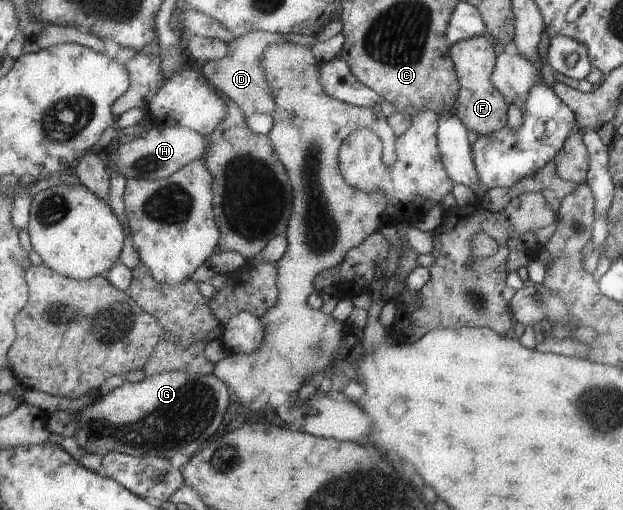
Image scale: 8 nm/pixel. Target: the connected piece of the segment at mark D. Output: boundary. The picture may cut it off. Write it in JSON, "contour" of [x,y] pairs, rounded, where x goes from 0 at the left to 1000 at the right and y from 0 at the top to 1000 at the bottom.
{"contour":[[[401,61],[368,84],[368,104],[360,114],[340,116],[319,127],[327,155],[355,178],[371,200],[380,200],[396,229],[408,222],[440,224],[443,220],[441,186],[419,127],[422,98],[437,84],[461,82],[449,67],[430,61]]]}

